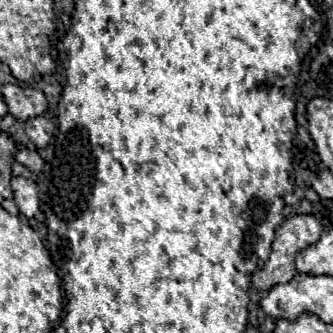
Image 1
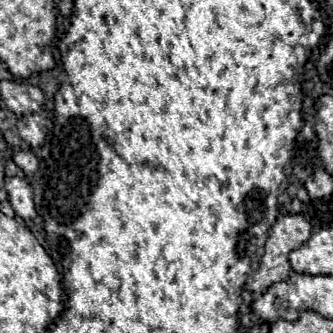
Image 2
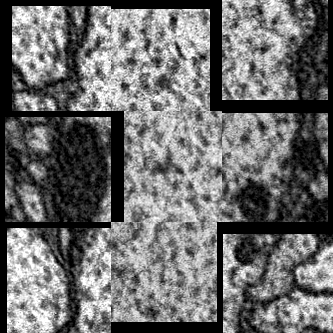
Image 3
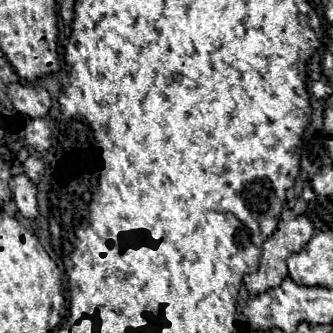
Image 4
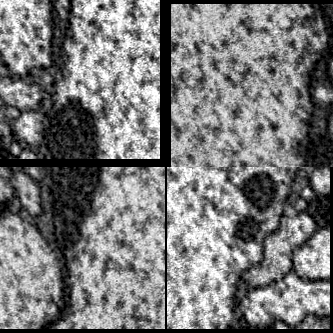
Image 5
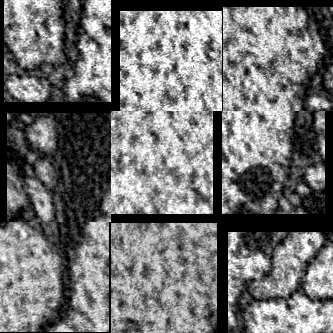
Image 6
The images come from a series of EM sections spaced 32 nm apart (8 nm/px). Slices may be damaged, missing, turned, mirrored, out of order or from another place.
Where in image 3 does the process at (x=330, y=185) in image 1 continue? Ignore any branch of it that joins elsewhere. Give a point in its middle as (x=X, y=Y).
(x=323, y=187)

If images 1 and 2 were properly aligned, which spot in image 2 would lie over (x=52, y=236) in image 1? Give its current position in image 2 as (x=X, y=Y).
(x=49, y=236)

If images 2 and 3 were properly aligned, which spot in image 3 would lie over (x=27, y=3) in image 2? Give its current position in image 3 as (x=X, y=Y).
(x=40, y=12)

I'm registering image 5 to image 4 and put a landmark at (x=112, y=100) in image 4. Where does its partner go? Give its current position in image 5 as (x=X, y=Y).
(x=110, y=89)

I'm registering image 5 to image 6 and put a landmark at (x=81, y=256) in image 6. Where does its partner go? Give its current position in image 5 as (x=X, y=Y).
(x=79, y=253)

